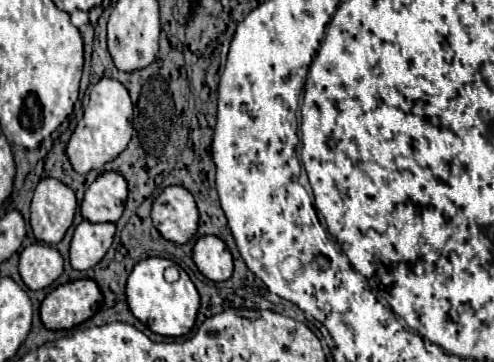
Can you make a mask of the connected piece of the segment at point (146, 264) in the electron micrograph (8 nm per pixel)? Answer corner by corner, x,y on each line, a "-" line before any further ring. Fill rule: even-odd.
150,257
134,265
128,281
126,281
126,301
132,315
142,321
152,333
164,337
180,337
186,335
198,315
198,291
184,269
180,269
180,279
168,283
164,279
164,267
170,267
168,259

